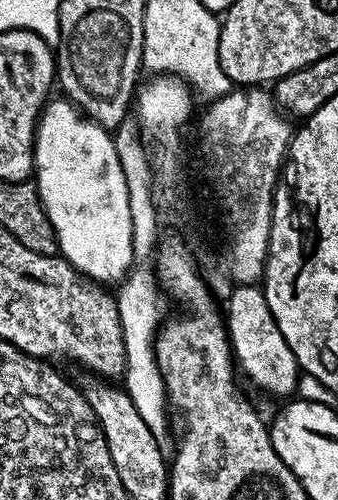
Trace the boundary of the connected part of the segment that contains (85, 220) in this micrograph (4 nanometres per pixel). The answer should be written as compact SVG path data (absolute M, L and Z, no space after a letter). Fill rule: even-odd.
M55 98L37 119L37 136L33 139L35 185L41 203L57 237L60 257L66 258L80 274L98 284L120 283L133 263L133 228L127 180L116 155L114 135L98 122L86 118L68 98Z

